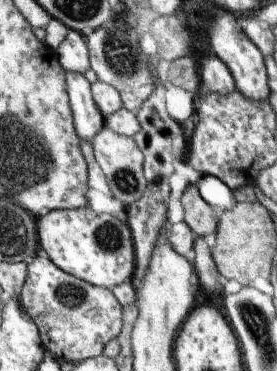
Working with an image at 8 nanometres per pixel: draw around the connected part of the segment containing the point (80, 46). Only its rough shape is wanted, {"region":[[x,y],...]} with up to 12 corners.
{"region":[[70,29],[56,52],[65,70],[90,68],[87,38]]}

